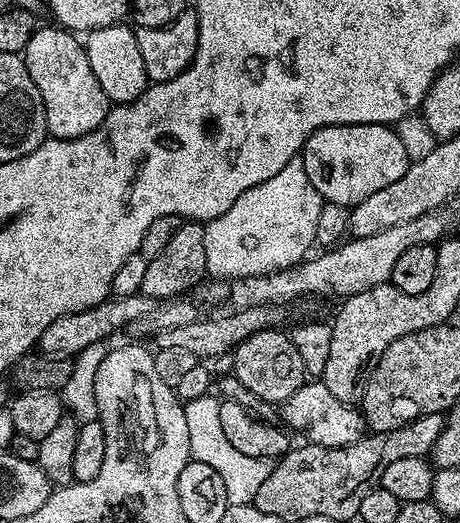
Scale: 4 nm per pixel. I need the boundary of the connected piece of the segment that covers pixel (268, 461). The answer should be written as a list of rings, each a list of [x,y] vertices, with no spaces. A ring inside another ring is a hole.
[[[211,393],[201,398],[190,399],[183,403],[186,416],[186,432],[190,432],[191,461],[210,464],[218,476],[222,476],[222,484],[226,484],[226,496],[229,506],[253,505],[258,496],[258,488],[270,477],[274,462],[271,458],[255,458],[238,452],[230,440],[226,440],[226,432],[222,432],[222,420],[218,416],[221,399]]]

